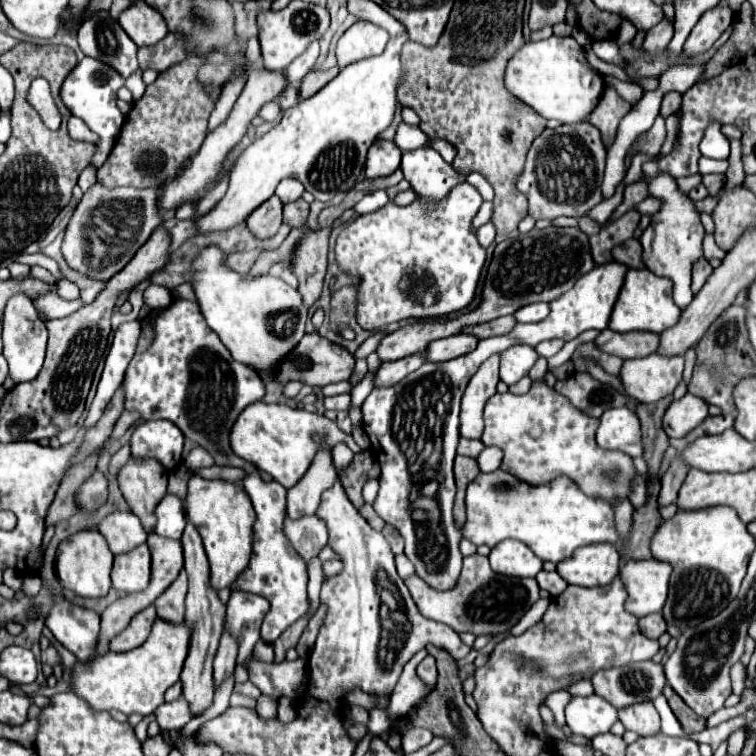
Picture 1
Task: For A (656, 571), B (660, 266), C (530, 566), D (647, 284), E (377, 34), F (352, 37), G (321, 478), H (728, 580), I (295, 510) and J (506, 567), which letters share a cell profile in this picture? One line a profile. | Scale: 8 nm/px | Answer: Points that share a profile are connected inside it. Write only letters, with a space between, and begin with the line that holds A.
A
B
C J
D
E F
G I
H

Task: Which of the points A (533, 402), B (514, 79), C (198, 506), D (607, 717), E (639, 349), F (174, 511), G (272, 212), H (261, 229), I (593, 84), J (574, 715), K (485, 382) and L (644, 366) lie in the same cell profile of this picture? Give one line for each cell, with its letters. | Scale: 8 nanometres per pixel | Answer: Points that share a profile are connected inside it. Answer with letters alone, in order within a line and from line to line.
A
B I
C
D J
E
F
G H
K
L

